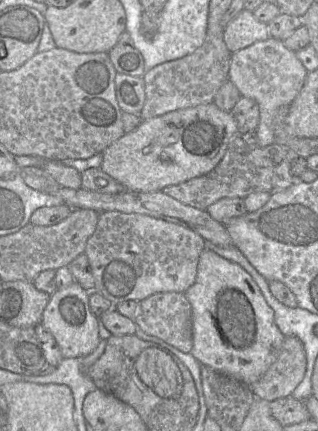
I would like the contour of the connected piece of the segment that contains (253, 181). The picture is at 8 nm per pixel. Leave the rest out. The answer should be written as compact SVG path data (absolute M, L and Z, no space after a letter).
M236 136L230 142L221 161L210 172L177 185L166 186L161 191L186 205L200 210L207 209L211 204L222 198L244 199L247 195L255 192L272 193L274 191L272 186L273 168L253 165L248 160L250 148L241 136Z

